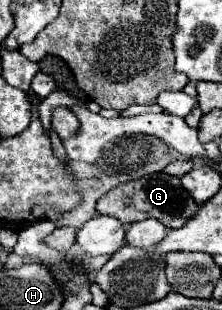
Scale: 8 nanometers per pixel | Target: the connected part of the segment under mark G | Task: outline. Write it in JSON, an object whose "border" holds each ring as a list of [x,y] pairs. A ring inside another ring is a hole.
{"border":[[[165,172],[151,174],[151,176],[145,176],[143,180],[131,180],[121,186],[115,186],[107,194],[103,194],[97,202],[99,214],[115,216],[123,224],[131,224],[131,222],[145,220],[145,218],[155,218],[169,228],[181,228],[189,218],[193,218],[193,214],[197,214],[197,210],[199,210],[199,204],[193,202],[193,198],[185,192],[179,178],[169,176]]]}

